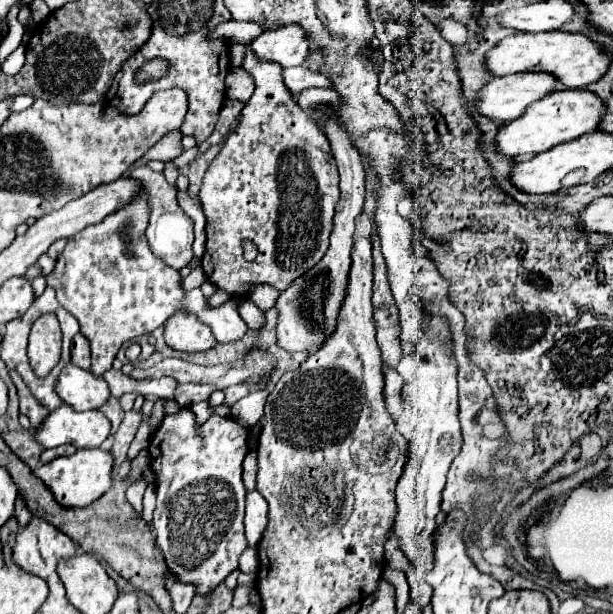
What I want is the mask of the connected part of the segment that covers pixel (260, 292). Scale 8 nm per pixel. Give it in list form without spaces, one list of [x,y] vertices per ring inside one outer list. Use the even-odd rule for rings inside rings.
[[[257,285],[253,291],[251,291],[251,301],[261,309],[261,311],[269,311],[271,307],[275,307],[275,301],[279,297],[279,291],[277,289],[271,289],[269,285]]]

